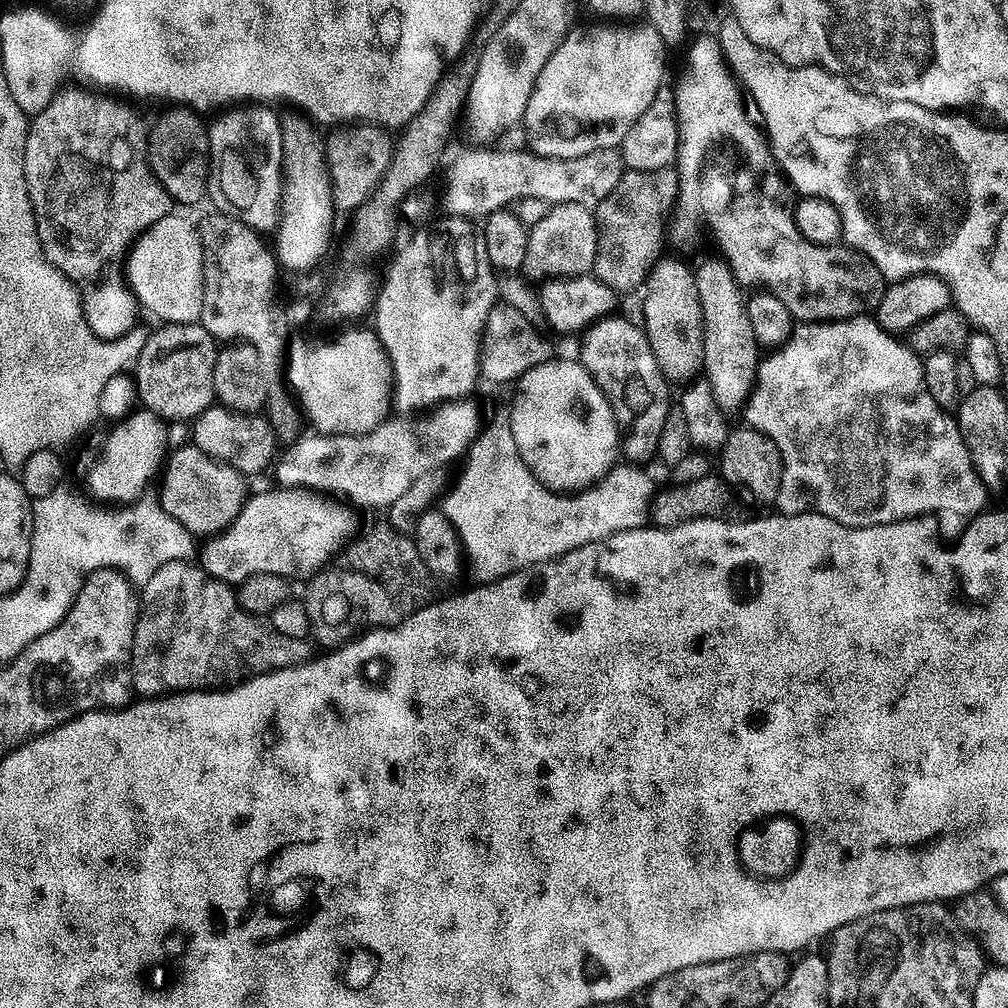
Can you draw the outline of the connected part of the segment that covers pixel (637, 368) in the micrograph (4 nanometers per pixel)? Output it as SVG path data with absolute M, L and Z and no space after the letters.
M609 314L604 317L603 320L597 320L583 333L582 339L584 339L584 345L580 348L578 353L578 359L583 364L586 371L592 375L594 380L598 382L601 389L604 391L604 396L611 402L612 409L616 414L616 420L619 421L622 429L622 452L629 461L632 462L644 462L640 460L653 459L656 456L656 447L658 446L658 438L662 438L662 425L666 423L670 411L670 405L668 405L668 387L670 387L669 381L662 374L660 369L660 361L656 359L656 355L652 350L652 345L645 334L645 331L641 328L639 323L631 324L624 316L616 316L617 314Z

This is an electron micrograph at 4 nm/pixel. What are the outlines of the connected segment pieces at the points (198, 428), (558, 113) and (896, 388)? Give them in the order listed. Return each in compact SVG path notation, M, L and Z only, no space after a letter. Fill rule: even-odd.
M223 406L207 408L201 416L191 421L191 443L198 450L210 454L219 464L238 470L241 476L251 478L273 467L278 456L278 433L267 415L254 412L235 412Z
M624 22L596 23L600 24L572 27L534 82L522 121L527 147L534 156L569 160L594 154L594 150L619 148L626 130L638 122L662 86L662 41L651 24L627 28Z
M871 315L851 316L848 320L818 320L815 322L800 322L792 329L792 336L779 348L773 348L761 359L756 371L756 385L752 387L742 413L747 427L758 430L769 436L778 446L780 457L784 463L782 482L776 495L775 507L785 516L817 512L826 518L834 518L834 522L845 524L851 528L866 526L882 526L896 524L900 520L908 520L911 516L926 516L953 512L956 516L971 518L987 509L989 485L985 484L972 454L960 432L957 417L951 411L945 410L928 393L924 381L924 361L917 356L913 348L908 347L903 339L887 332L877 324Z

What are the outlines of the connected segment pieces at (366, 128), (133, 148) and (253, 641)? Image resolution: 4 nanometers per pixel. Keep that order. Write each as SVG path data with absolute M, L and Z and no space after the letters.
M358 124L357 126L339 127L332 137L324 140L324 163L328 170L329 194L333 209L337 213L352 212L364 207L371 201L373 194L378 190L382 178L392 161L394 140L385 129L372 124Z
M66 90L31 117L26 134L24 173L38 242L46 258L80 289L88 325L96 336L117 340L138 324L138 303L125 281L122 265L135 241L168 215L174 201L155 179L148 164L149 129L144 128L130 109L111 104L103 100L108 98L100 96Z
M179 560L170 562L162 566L150 577L142 586L139 593L140 598L140 617L134 630L132 639L132 687L141 697L155 698L166 696L174 692L206 692L209 690L223 690L233 684L240 684L252 676L261 676L267 672L273 672L275 668L289 668L305 664L308 660L313 659L313 645L307 639L288 638L285 634L280 634L265 617L255 616L253 612L247 612L243 605L240 604L240 598L237 589L230 584L224 584L218 578L206 574L206 570L201 568L199 563Z

